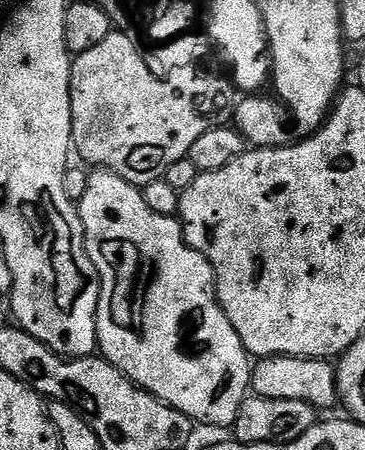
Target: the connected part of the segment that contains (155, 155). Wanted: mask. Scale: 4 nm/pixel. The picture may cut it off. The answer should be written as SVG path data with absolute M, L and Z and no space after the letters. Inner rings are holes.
M112 32L89 52L74 55L71 64L71 140L74 153L91 168L108 170L121 180L140 188L163 178L177 160L187 157L189 148L207 131L207 122L195 110L183 110L159 82L147 74L148 59L127 34Z

